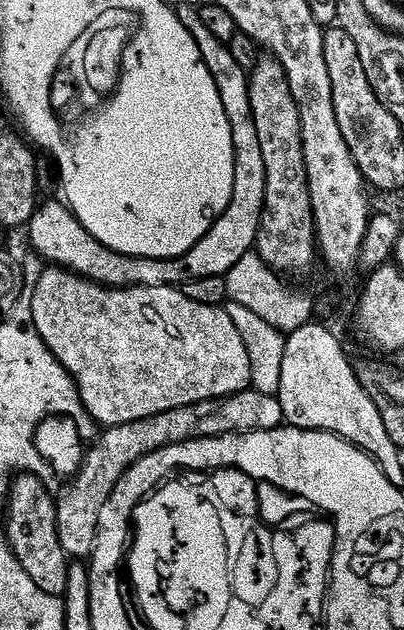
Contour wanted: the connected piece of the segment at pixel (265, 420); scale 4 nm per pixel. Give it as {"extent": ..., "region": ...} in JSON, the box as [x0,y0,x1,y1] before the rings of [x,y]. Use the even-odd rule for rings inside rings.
{"extent":[55,389,283,560],"region":[[[252,389],[236,391],[223,397],[195,401],[191,405],[179,405],[175,409],[163,409],[163,413],[151,413],[151,417],[139,417],[139,421],[127,421],[120,423],[118,427],[104,428],[92,440],[91,446],[84,452],[81,464],[75,475],[68,480],[65,492],[56,496],[57,512],[55,513],[55,533],[59,533],[59,545],[63,545],[66,556],[74,560],[84,560],[95,545],[97,526],[99,525],[99,509],[103,509],[103,501],[115,487],[115,481],[119,481],[124,471],[139,457],[159,449],[164,443],[178,443],[179,441],[191,441],[191,437],[215,437],[223,433],[239,433],[240,431],[262,431],[272,427],[282,426],[283,420],[279,401],[276,395],[271,393],[259,393]]]}

